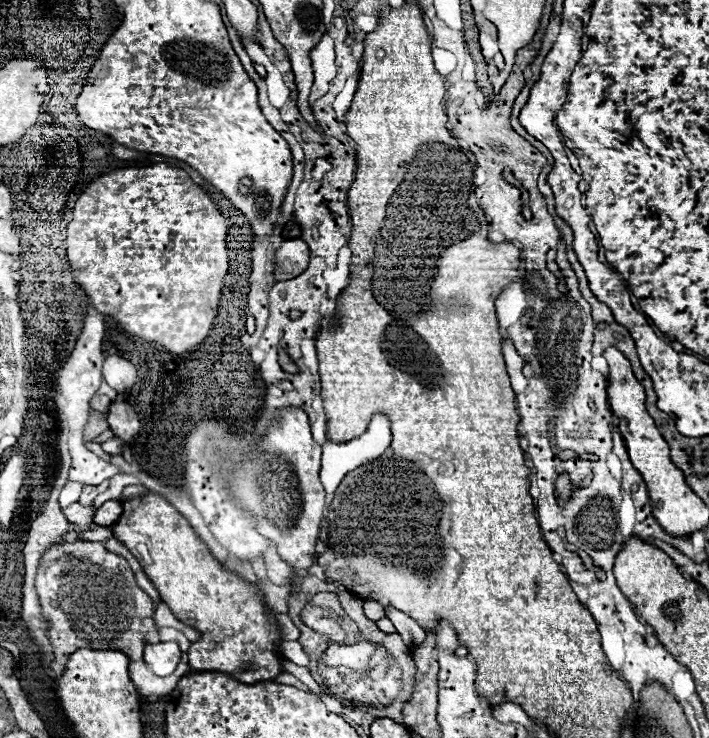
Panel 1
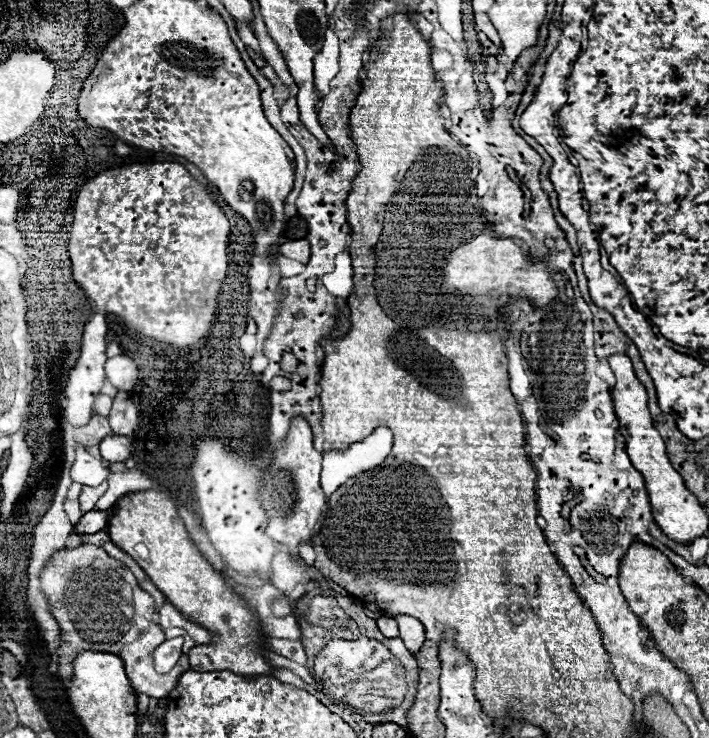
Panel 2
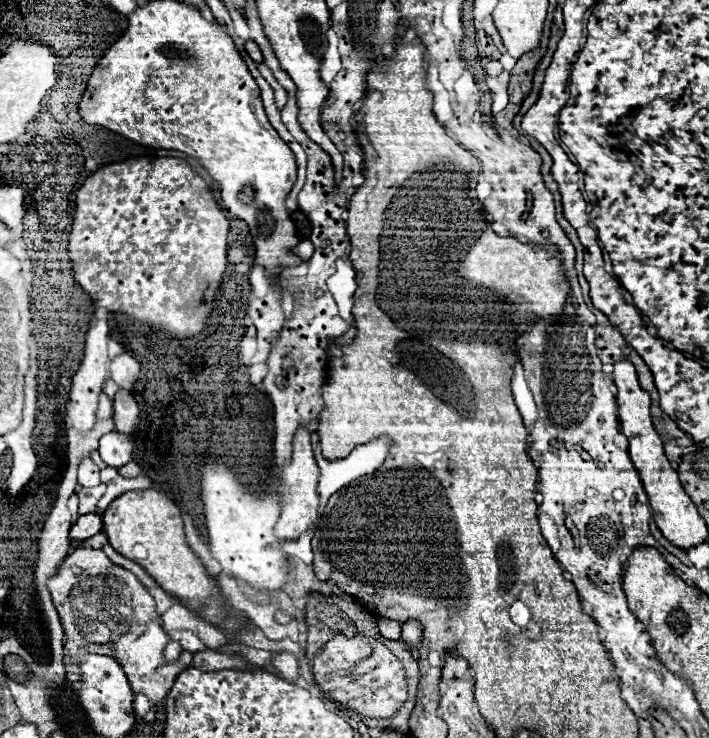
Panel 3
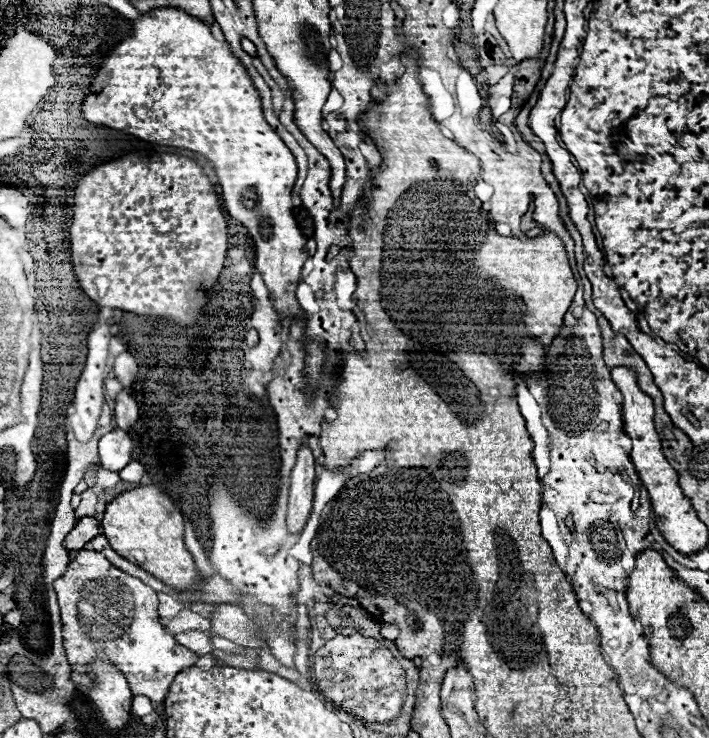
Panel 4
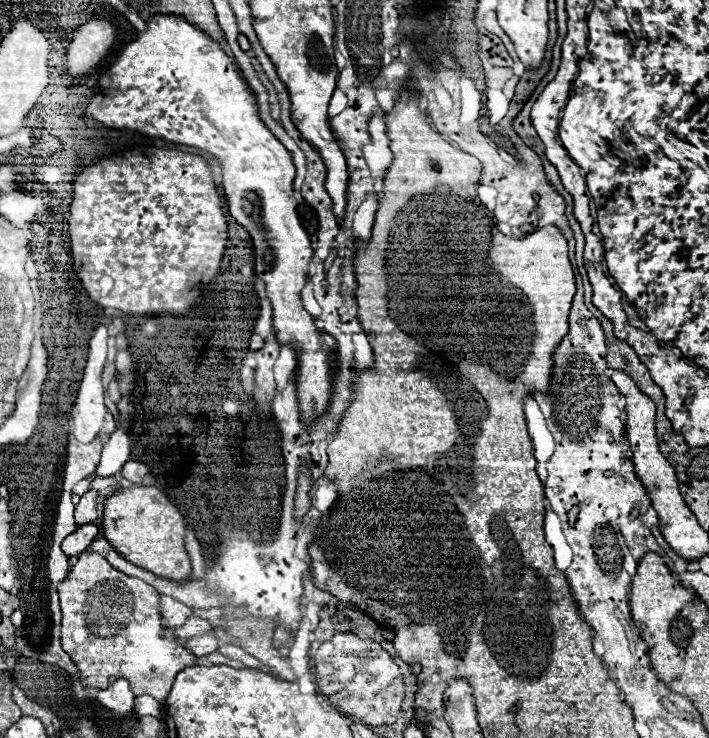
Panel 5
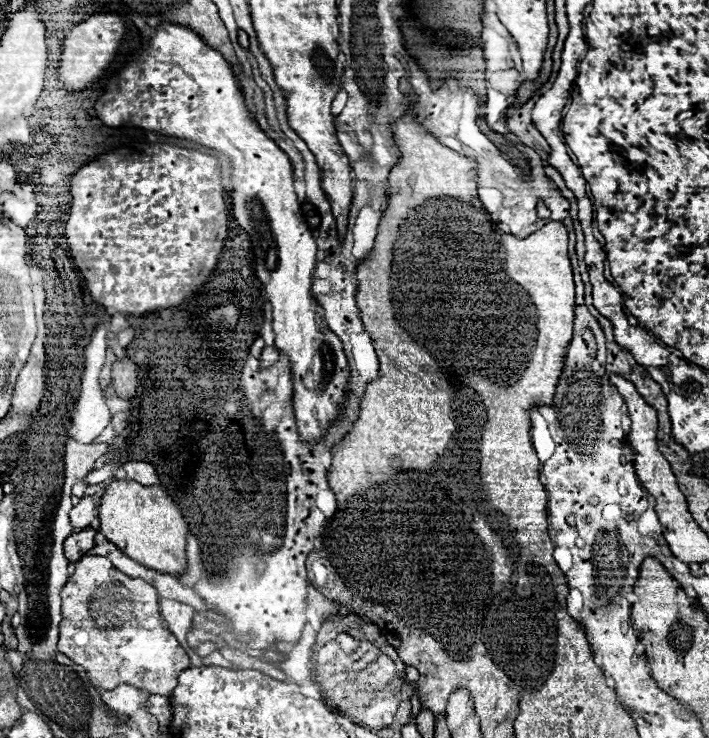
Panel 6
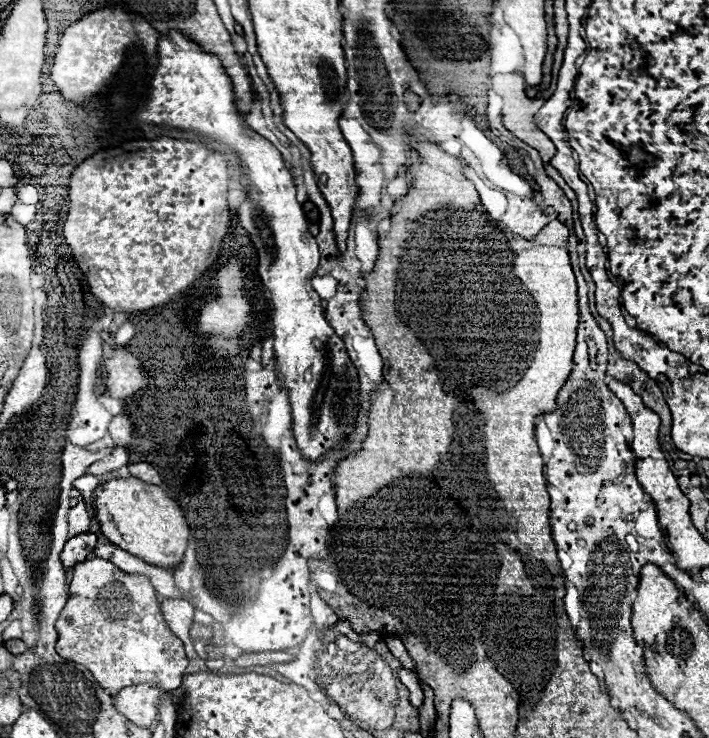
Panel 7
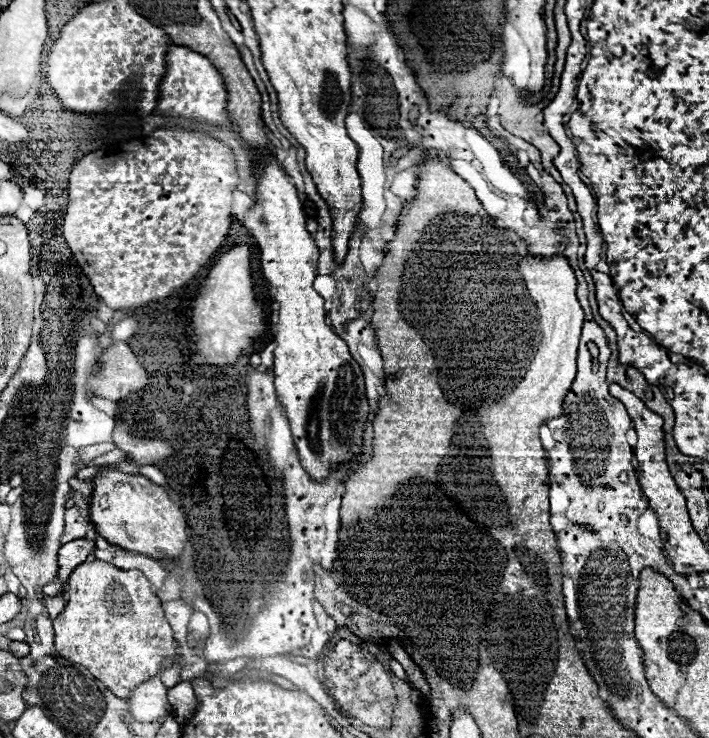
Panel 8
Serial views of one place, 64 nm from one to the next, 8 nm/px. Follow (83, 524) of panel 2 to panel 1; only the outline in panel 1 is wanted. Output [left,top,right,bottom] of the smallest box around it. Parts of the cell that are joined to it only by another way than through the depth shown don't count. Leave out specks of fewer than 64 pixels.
[94,500,122,526]

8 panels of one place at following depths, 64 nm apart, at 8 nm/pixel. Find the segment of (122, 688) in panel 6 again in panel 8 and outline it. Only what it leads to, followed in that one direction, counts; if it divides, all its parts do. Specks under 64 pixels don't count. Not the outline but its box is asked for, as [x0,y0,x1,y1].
[126,678,170,722]

